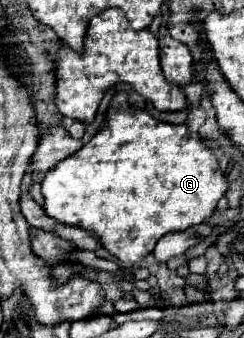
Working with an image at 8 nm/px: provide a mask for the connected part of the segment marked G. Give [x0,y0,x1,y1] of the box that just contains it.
[42,93,228,263]

